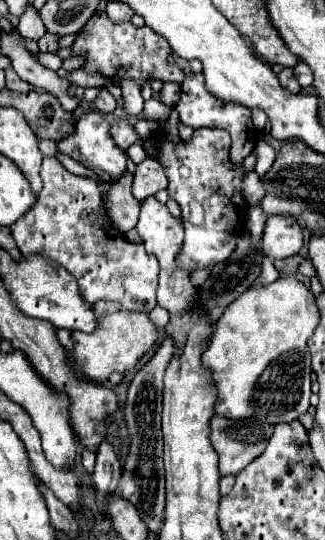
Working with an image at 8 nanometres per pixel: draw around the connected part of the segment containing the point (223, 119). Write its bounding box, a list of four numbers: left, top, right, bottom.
[177,72,257,162]

